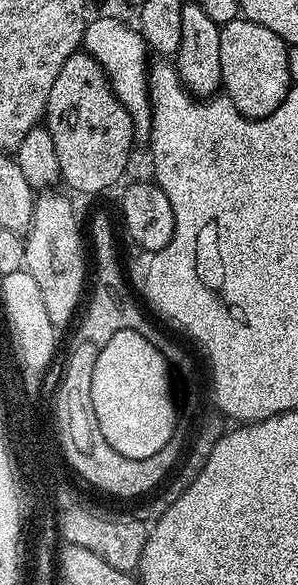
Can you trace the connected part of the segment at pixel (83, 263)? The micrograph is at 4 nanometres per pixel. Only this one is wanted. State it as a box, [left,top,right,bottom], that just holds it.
[23,189,89,329]

